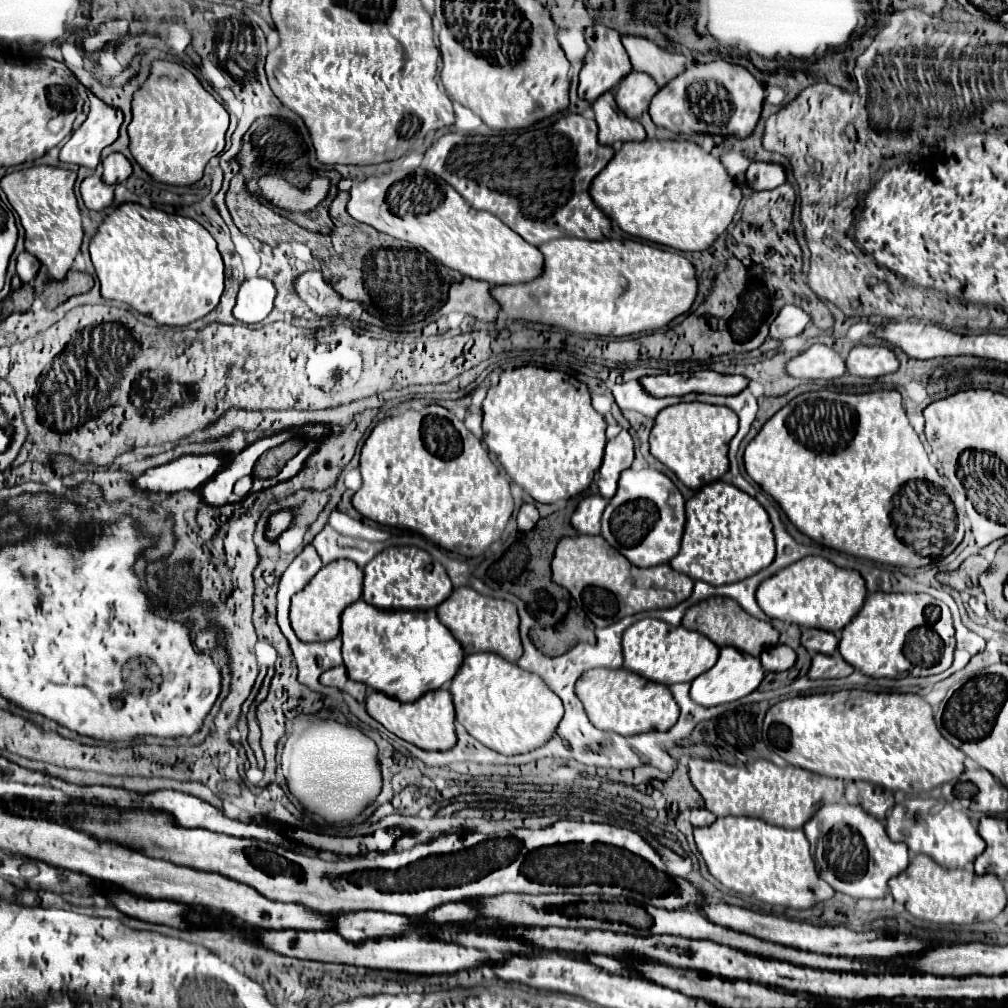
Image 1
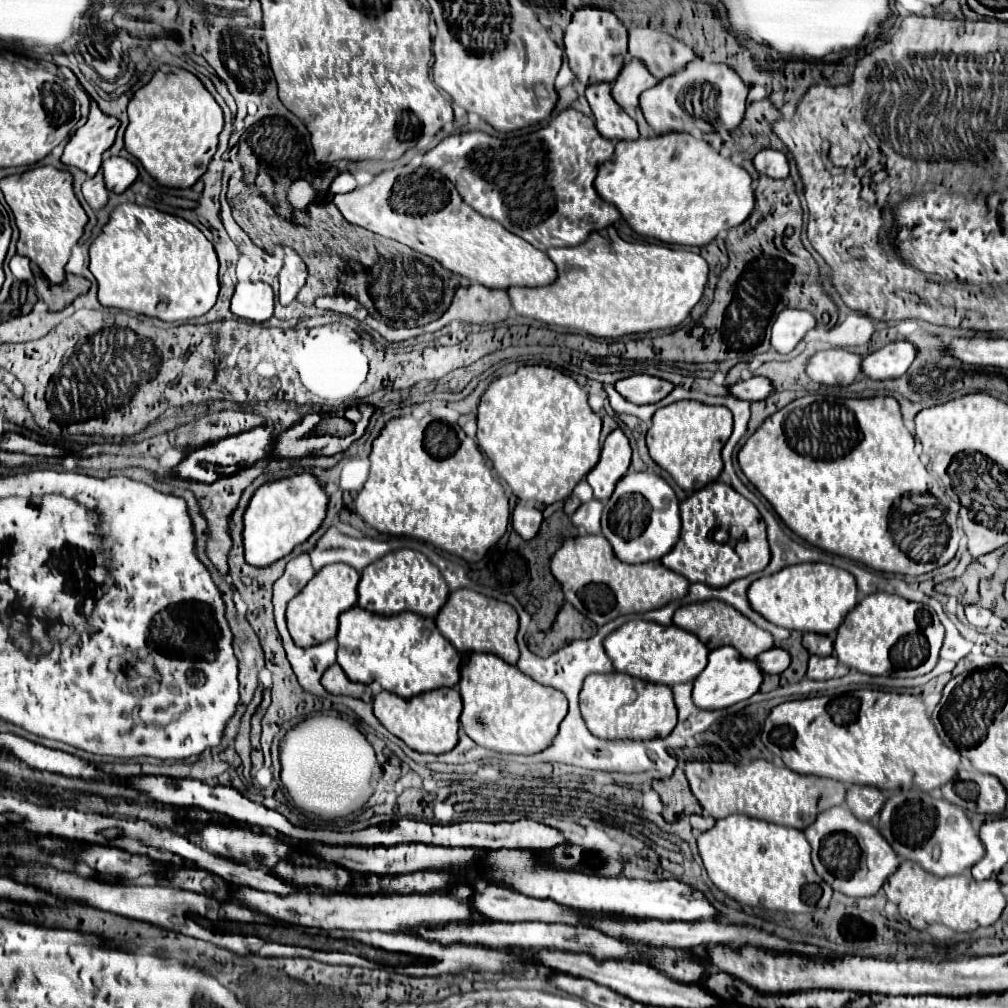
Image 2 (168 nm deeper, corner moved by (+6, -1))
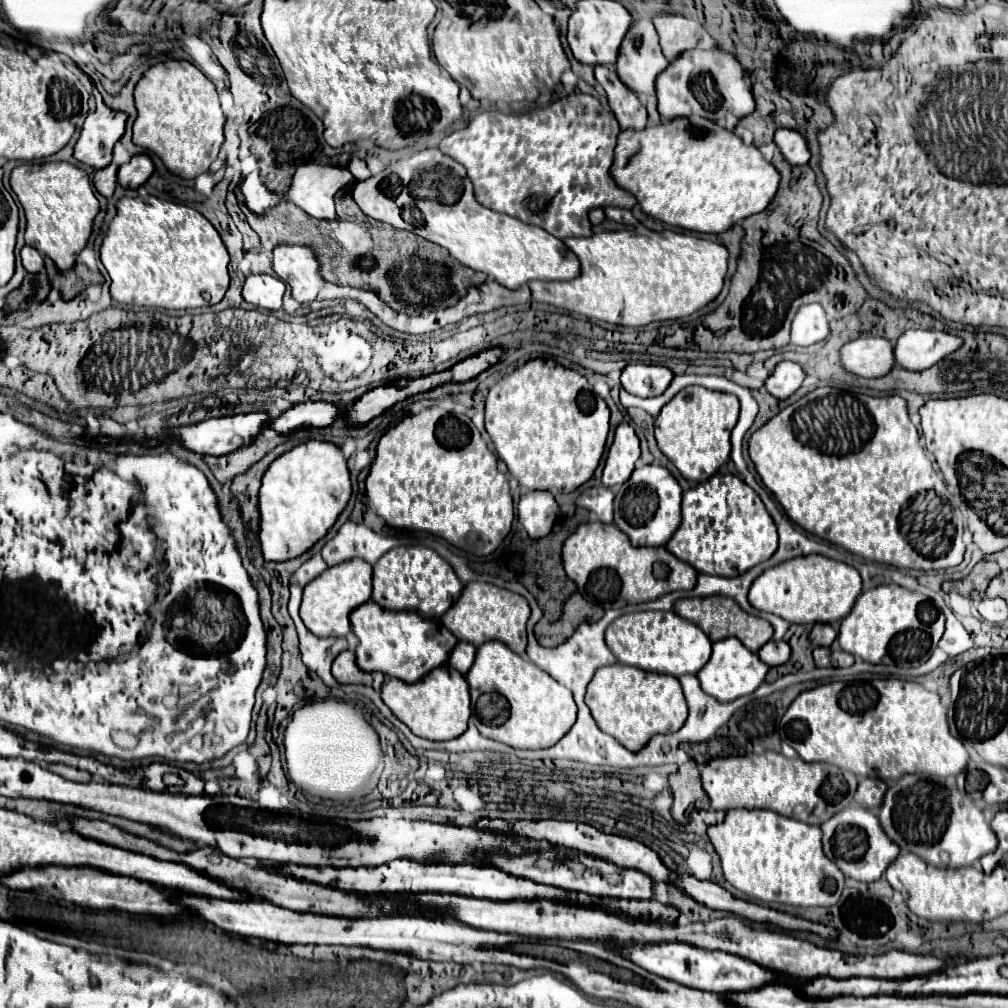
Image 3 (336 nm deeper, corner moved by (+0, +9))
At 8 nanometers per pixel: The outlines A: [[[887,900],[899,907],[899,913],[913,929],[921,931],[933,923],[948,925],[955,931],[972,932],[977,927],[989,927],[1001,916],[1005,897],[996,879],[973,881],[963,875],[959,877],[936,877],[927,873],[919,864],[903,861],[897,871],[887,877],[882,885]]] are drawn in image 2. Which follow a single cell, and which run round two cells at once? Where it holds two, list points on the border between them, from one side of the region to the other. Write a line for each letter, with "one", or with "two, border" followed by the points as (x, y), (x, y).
A: one

